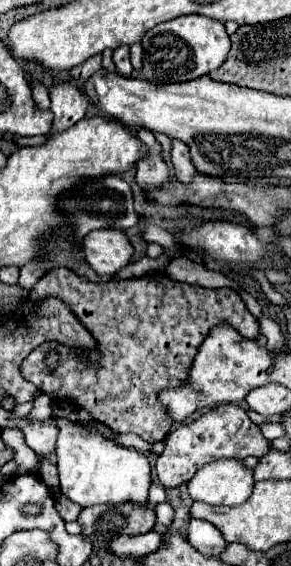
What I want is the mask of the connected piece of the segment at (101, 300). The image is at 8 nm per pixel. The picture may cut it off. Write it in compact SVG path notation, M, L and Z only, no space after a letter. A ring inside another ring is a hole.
M58 267L50 273L46 273L28 295L28 301L36 307L48 297L62 299L70 311L76 315L76 319L96 337L96 349L82 349L82 347L66 347L58 341L46 341L40 347L36 347L20 365L20 371L26 381L34 383L40 393L46 393L56 403L70 403L78 409L88 411L96 421L104 423L116 433L136 433L144 441L154 443L162 441L168 435L170 419L164 407L156 401L156 395L160 389L176 385L182 381L190 369L190 363L200 347L200 343L208 337L208 333L220 325L228 323L234 327L242 337L256 339L260 335L260 323L258 319L246 309L242 297L228 287L222 289L206 289L200 285L190 283L178 283L172 281L166 273L152 273L138 279L124 279L124 281L110 281L110 283L90 283L84 277L74 275L74 271ZM48 349L58 349L60 363L56 371L48 371L44 365L44 357Z

